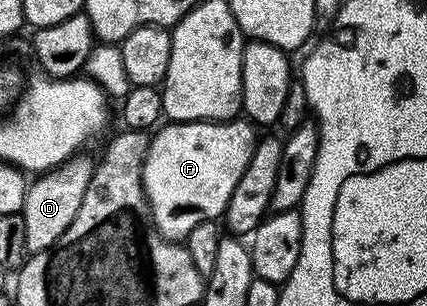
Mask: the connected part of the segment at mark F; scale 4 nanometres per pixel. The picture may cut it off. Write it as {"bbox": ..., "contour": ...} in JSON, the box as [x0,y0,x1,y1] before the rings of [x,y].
{"bbox":[142,120,256,240],"contour":[[[246,120],[170,122],[151,137],[142,183],[150,215],[164,237],[184,240],[196,224],[223,217],[229,197],[253,154],[256,143],[253,129]]]}

